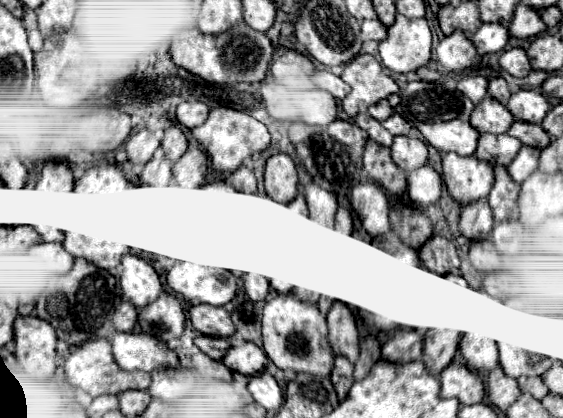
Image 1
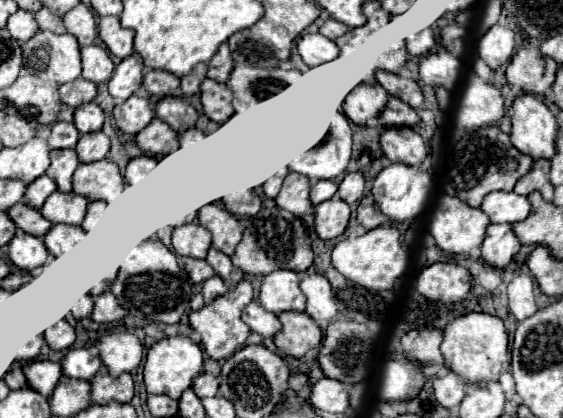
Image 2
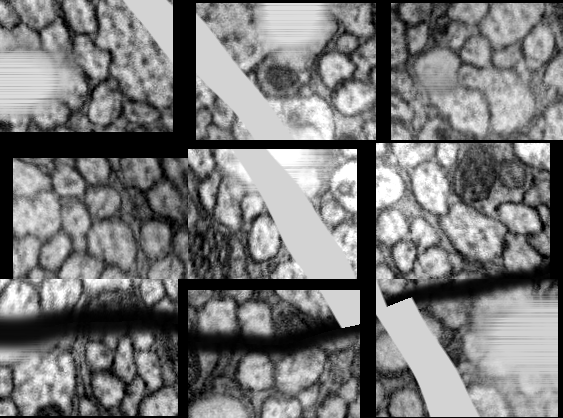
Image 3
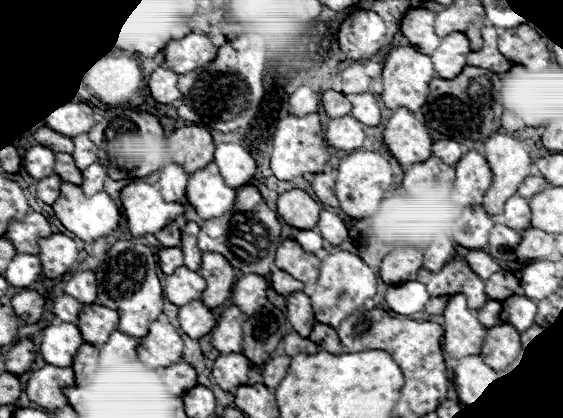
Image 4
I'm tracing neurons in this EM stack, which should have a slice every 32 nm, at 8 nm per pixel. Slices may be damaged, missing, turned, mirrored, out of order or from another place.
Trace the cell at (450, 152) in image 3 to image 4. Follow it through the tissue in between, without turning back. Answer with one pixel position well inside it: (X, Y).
(450, 151)

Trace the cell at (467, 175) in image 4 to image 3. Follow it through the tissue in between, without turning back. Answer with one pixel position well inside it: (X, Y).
(468, 113)

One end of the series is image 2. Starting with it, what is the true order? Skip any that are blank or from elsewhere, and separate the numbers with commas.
2, 1, 3, 4

